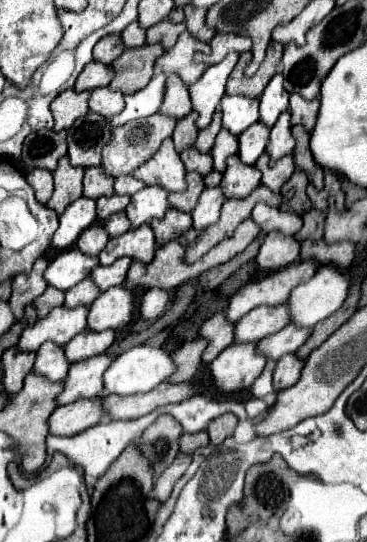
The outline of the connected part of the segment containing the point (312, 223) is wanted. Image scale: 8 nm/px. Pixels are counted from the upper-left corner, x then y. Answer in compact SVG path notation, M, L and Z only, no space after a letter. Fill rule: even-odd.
M309 210L303 216L303 228L295 234L295 238L299 242L303 240L313 240L319 242L323 238L323 226L325 226L325 212L319 210Z

